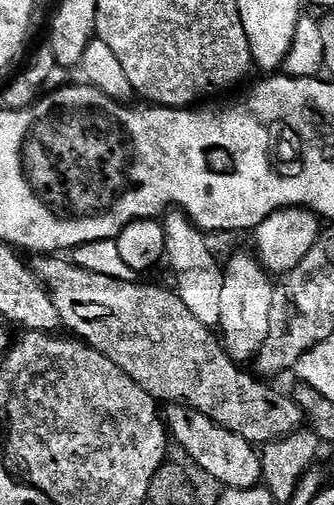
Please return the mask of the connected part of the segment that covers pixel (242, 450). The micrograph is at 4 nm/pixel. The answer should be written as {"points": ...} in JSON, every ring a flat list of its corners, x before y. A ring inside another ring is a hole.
{"points":[[183,404,169,405,164,412,164,423,173,443,175,440,212,479,219,480,222,486,256,488,263,483,262,458,259,449,244,438,224,430,204,414,186,408]]}

